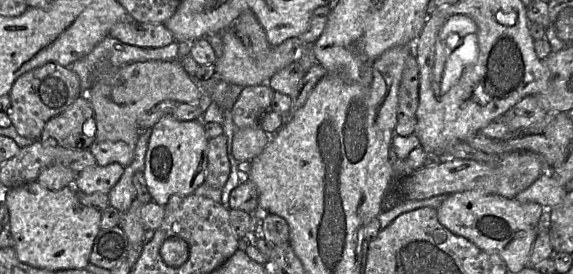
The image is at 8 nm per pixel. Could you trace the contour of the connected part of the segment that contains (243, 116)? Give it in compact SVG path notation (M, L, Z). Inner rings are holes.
M268 83L243 87L230 112L237 128L257 127L263 114L270 109L274 90Z

